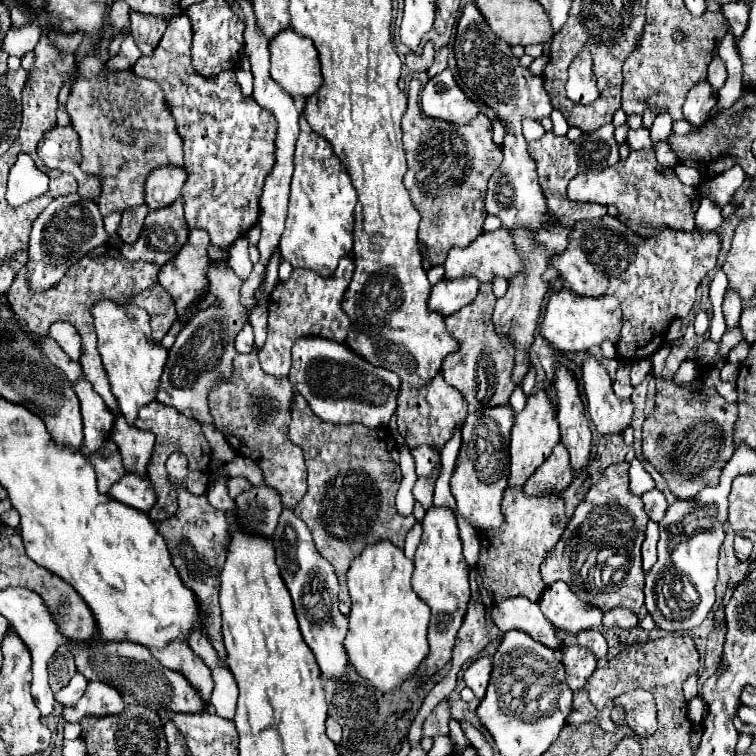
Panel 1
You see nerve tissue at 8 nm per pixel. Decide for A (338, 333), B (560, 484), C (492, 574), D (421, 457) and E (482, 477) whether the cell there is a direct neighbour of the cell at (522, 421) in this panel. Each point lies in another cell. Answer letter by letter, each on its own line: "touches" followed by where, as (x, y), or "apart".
A: apart
B: touches (540, 465)
C: touches (515, 488)
D: apart
E: touches (508, 450)

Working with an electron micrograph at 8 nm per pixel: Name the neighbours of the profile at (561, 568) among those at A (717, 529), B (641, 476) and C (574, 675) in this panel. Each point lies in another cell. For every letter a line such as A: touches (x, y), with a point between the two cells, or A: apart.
A: touches (644, 596)
B: touches (629, 484)
C: apart

